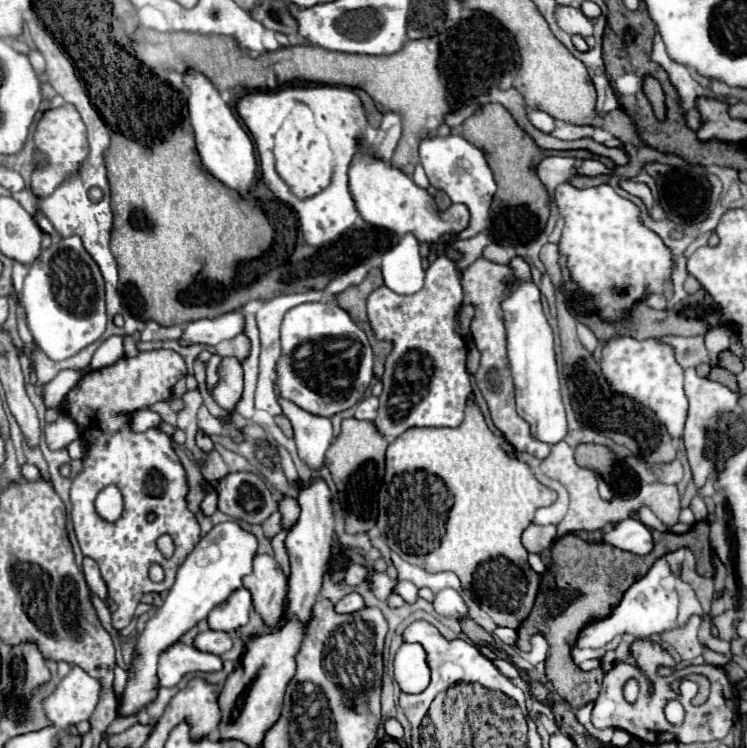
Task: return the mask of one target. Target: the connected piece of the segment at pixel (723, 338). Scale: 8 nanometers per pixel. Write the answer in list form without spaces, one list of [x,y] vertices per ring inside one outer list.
[[[711,328],[705,334],[704,340],[707,352],[709,352],[709,358],[711,358],[711,366],[717,368],[719,366],[719,354],[729,350],[729,334],[723,328]]]

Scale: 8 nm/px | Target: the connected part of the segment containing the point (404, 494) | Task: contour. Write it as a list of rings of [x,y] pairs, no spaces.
[[[473,400],[467,404],[467,408],[465,408],[465,420],[457,428],[411,428],[411,430],[403,432],[387,448],[387,472],[385,472],[383,486],[379,490],[379,524],[377,526],[381,530],[381,518],[385,518],[385,534],[383,534],[383,538],[389,544],[389,548],[393,552],[397,552],[403,560],[407,560],[409,564],[421,566],[427,572],[445,572],[445,570],[455,572],[459,576],[461,584],[463,584],[465,594],[469,598],[473,598],[481,606],[481,610],[485,610],[493,618],[493,622],[497,626],[517,628],[527,618],[527,614],[531,612],[531,606],[533,606],[533,600],[535,600],[535,594],[537,594],[537,584],[535,586],[529,586],[529,574],[525,570],[525,566],[529,566],[527,564],[527,550],[521,544],[521,534],[533,522],[535,510],[553,504],[555,498],[557,498],[557,494],[553,490],[549,490],[547,486],[539,484],[537,478],[533,476],[533,472],[529,470],[529,466],[525,462],[515,460],[511,456],[511,452],[513,452],[511,444],[505,438],[497,438],[487,428],[487,422],[485,422],[483,414],[481,414],[479,406]]]

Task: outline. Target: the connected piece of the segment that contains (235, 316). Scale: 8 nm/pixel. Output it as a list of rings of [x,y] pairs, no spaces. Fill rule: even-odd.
[[[241,310],[221,314],[219,318],[203,318],[189,322],[181,336],[181,344],[207,344],[217,346],[223,340],[231,340],[245,328],[245,316]]]

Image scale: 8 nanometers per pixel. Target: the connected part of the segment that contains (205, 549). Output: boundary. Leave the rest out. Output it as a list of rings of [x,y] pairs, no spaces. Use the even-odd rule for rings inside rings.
[[[237,522],[217,524],[207,536],[201,538],[195,550],[179,566],[175,584],[169,590],[163,606],[155,612],[155,616],[147,622],[145,630],[137,636],[135,658],[127,672],[129,676],[127,686],[121,694],[121,700],[117,702],[117,716],[133,716],[157,698],[159,654],[165,652],[175,642],[179,642],[179,638],[187,630],[191,630],[197,622],[205,620],[215,606],[225,602],[229,594],[241,586],[241,578],[251,572],[255,552],[257,552],[255,536],[245,532]]]

